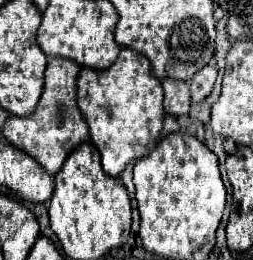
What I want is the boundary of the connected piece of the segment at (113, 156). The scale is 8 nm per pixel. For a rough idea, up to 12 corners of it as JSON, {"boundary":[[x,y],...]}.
{"boundary":[[122,48],[108,70],[82,68],[76,102],[118,178],[152,152],[162,86]]}

